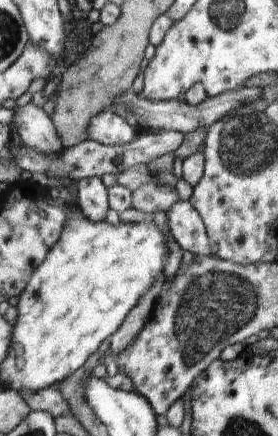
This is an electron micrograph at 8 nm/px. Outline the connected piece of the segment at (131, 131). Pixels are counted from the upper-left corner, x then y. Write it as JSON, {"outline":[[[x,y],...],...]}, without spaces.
{"outline":[[[112,108],[96,114],[89,126],[88,138],[104,145],[123,145],[135,140],[138,129],[129,125],[127,119],[119,116]]]}

